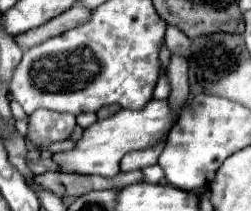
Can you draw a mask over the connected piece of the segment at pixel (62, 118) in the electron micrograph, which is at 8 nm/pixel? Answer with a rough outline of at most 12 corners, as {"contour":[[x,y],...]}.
{"contour":[[38,109],[30,115],[28,139],[48,145],[68,139],[74,115]]}

